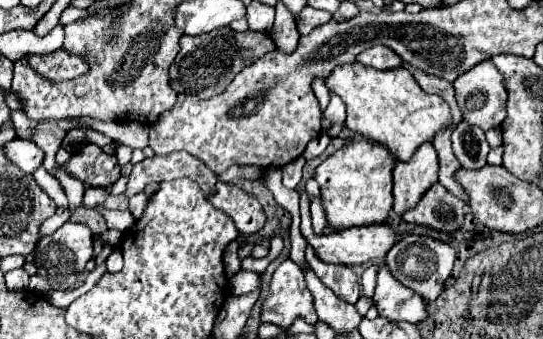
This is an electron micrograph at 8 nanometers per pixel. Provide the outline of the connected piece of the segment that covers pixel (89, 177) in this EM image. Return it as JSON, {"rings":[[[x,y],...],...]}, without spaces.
{"rings":[[[93,143],[77,149],[61,167],[87,187],[111,187],[119,179],[117,157],[107,155]]]}

